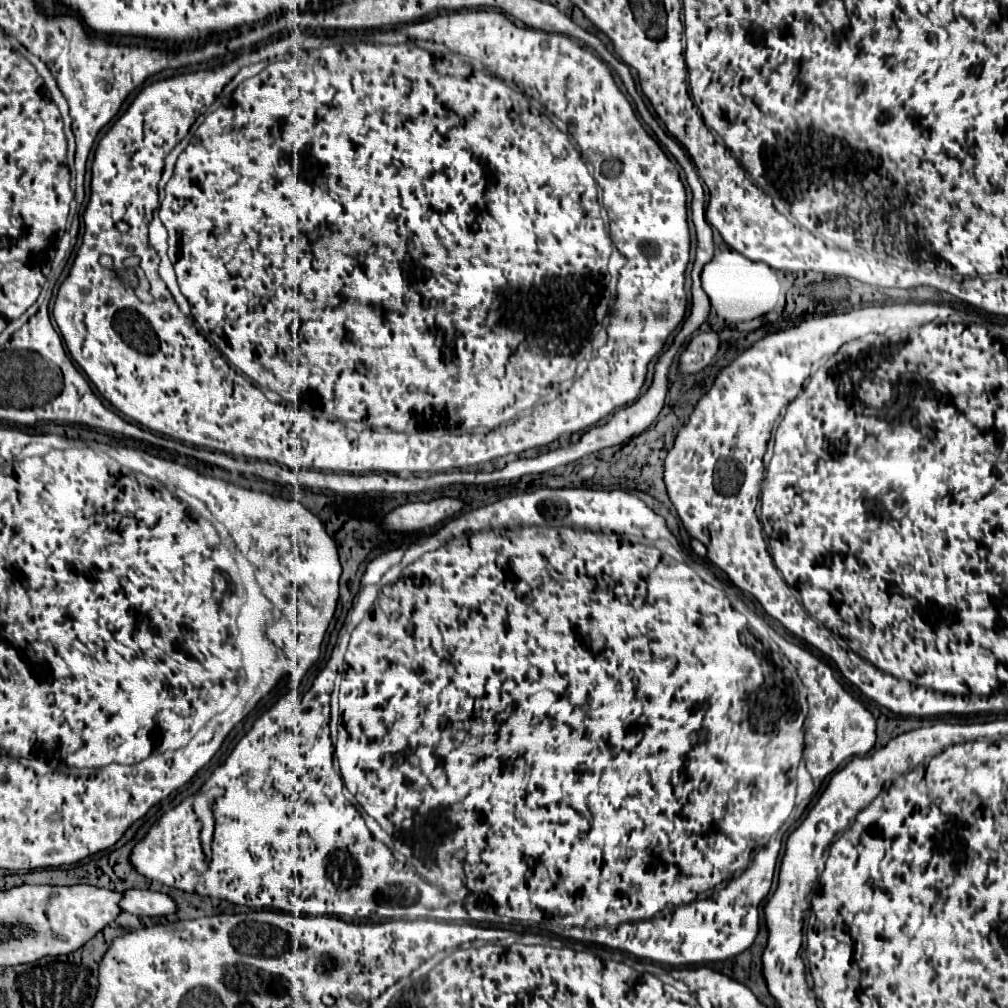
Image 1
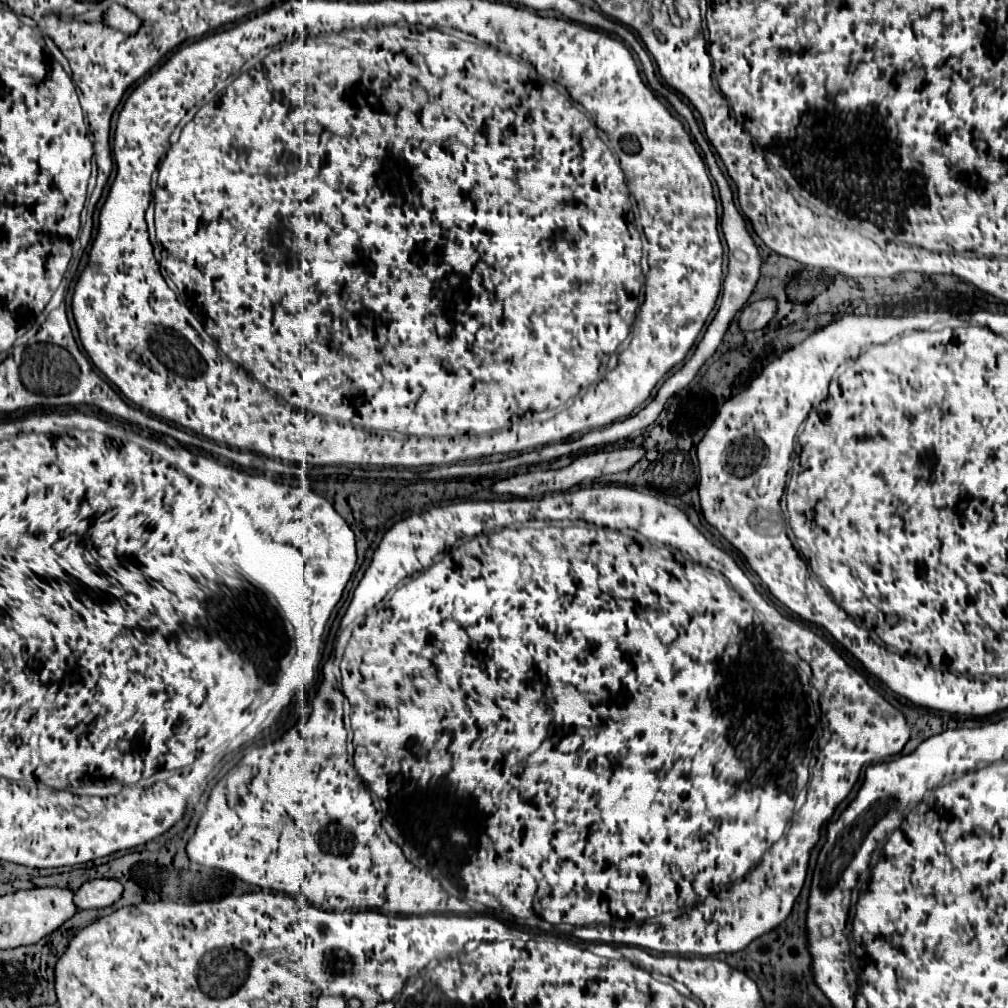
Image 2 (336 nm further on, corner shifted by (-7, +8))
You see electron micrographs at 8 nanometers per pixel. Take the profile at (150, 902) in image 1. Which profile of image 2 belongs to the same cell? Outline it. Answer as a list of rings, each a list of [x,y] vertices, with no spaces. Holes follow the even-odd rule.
[[[89,880],[75,890],[75,906],[79,910],[87,908],[107,908],[117,902],[123,894],[123,886],[117,880]]]

